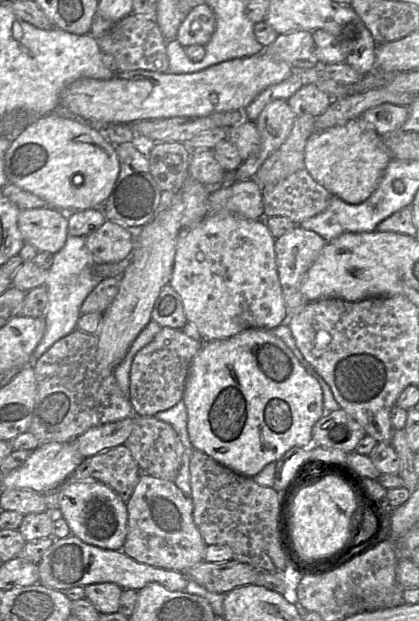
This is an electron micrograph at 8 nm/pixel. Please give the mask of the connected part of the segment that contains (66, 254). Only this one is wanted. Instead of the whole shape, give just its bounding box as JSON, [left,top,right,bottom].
[32,235,101,363]

